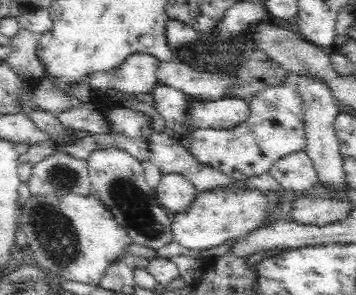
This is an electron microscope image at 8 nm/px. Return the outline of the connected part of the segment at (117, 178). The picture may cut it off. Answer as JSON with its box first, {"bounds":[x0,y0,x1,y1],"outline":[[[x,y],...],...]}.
{"bounds":[87,149,173,250],"outline":[[[94,149],[87,158],[92,193],[114,214],[122,228],[129,230],[130,238],[153,250],[173,242],[172,215],[158,203],[154,189],[146,183],[142,162],[125,149]]]}

